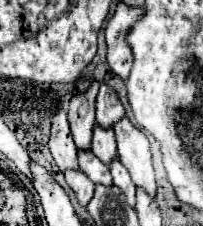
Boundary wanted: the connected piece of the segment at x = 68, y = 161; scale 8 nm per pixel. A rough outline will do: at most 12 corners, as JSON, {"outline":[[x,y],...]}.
{"outline":[[60,110],[52,120],[52,158],[62,174],[78,170],[68,118]]}

